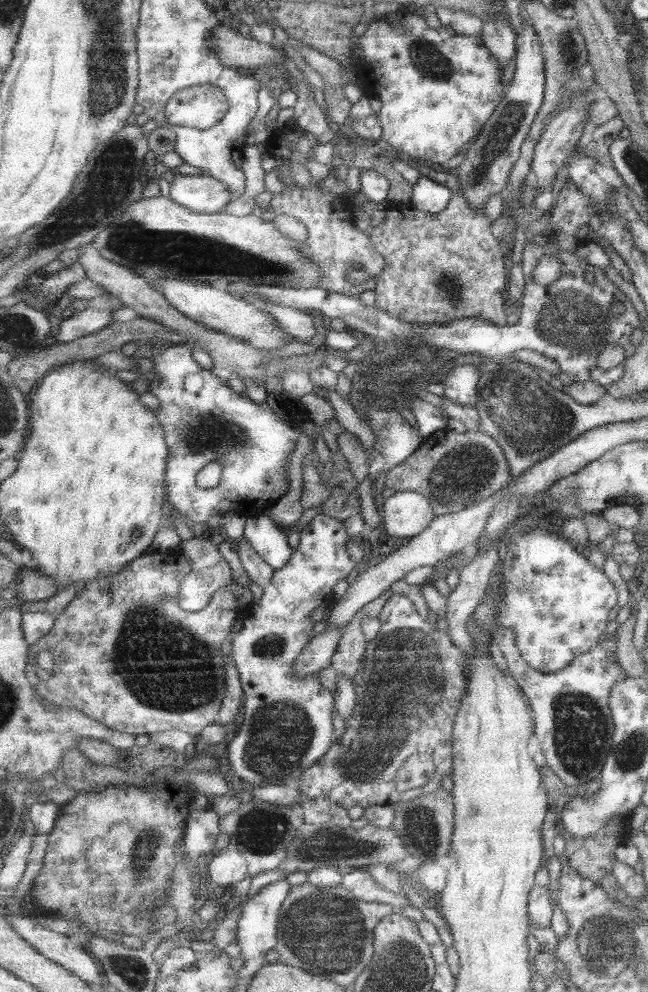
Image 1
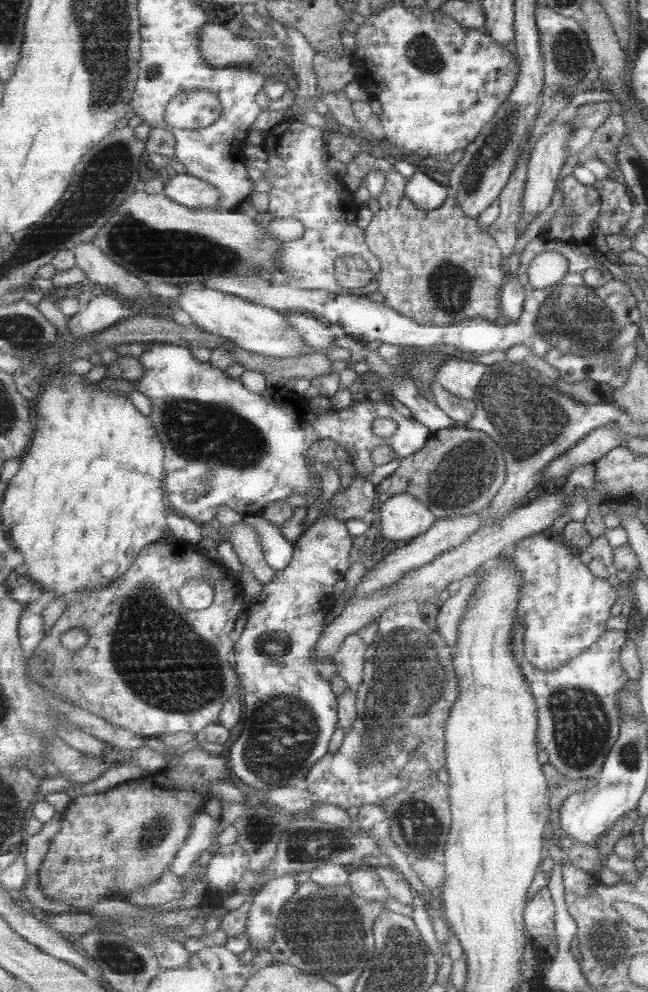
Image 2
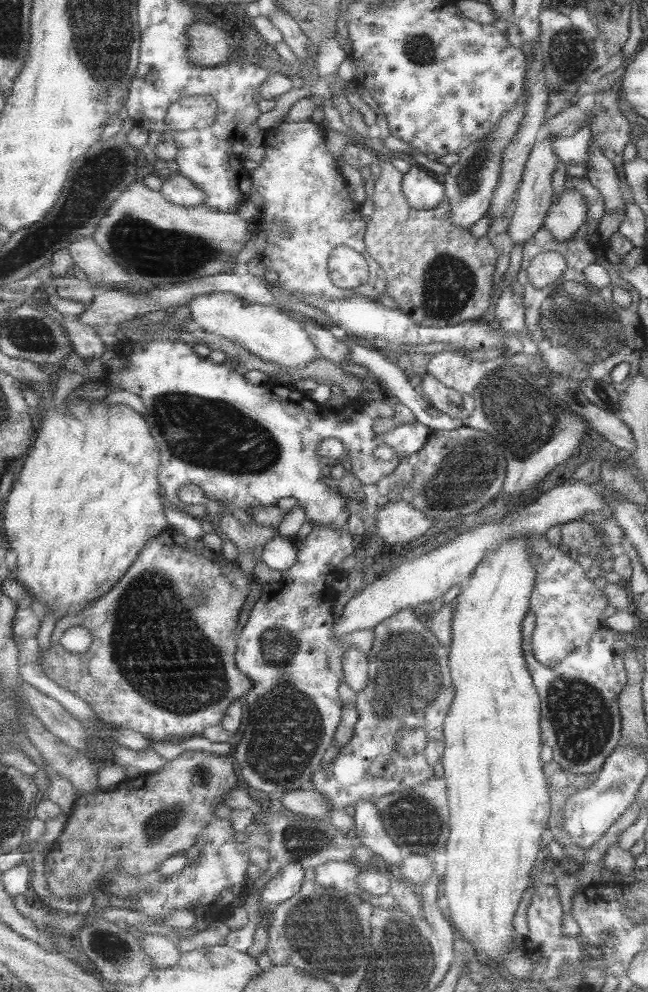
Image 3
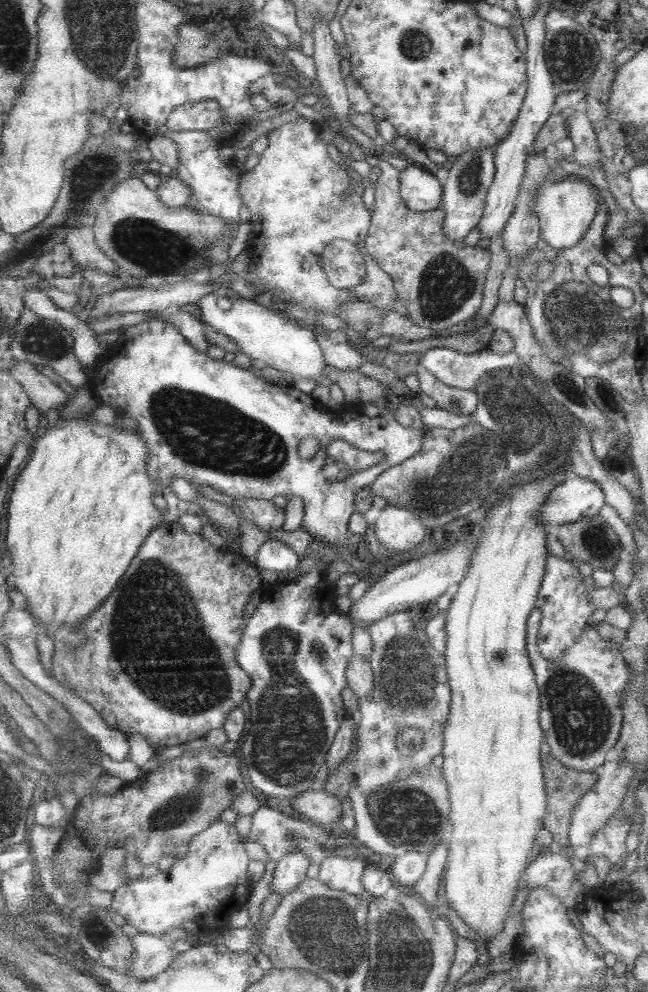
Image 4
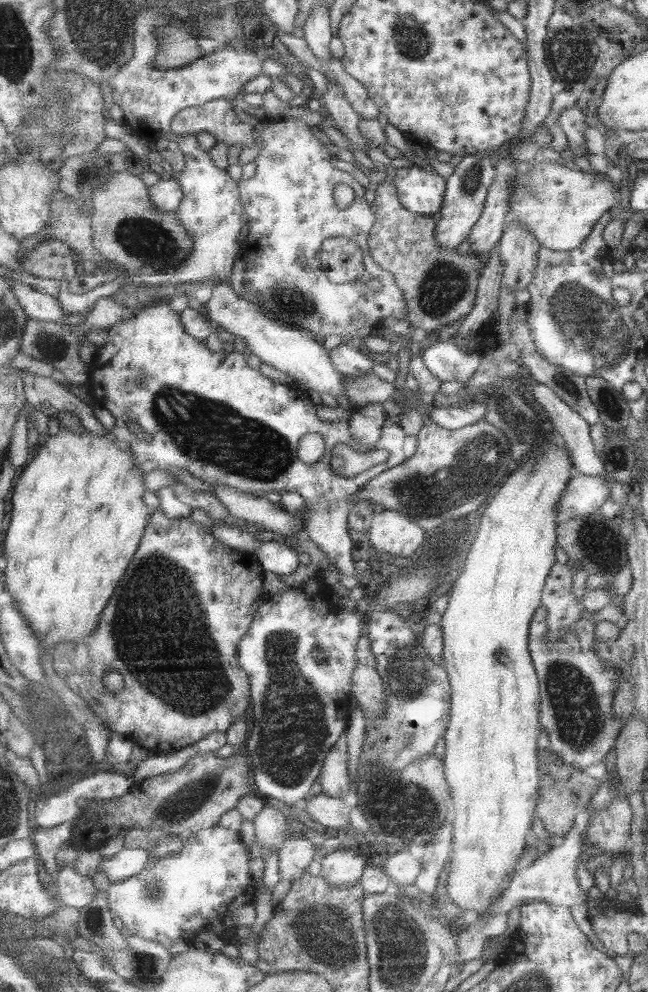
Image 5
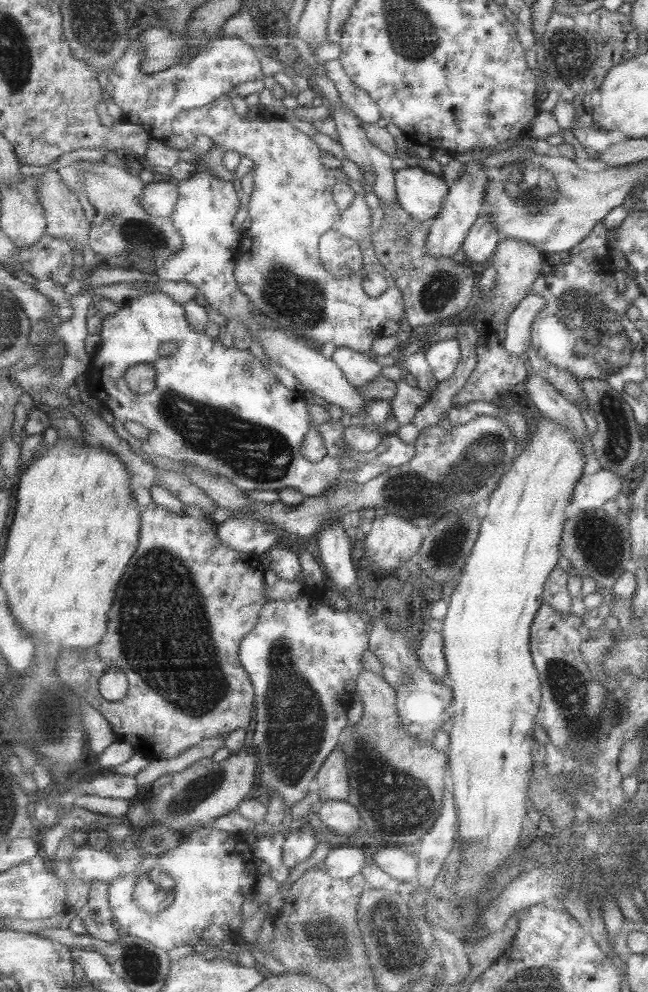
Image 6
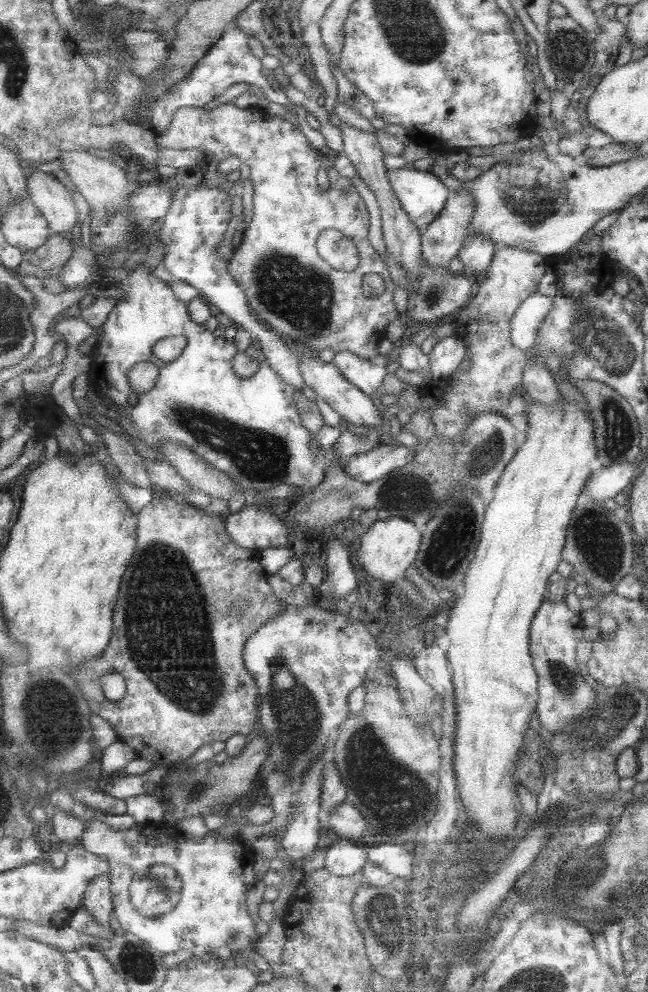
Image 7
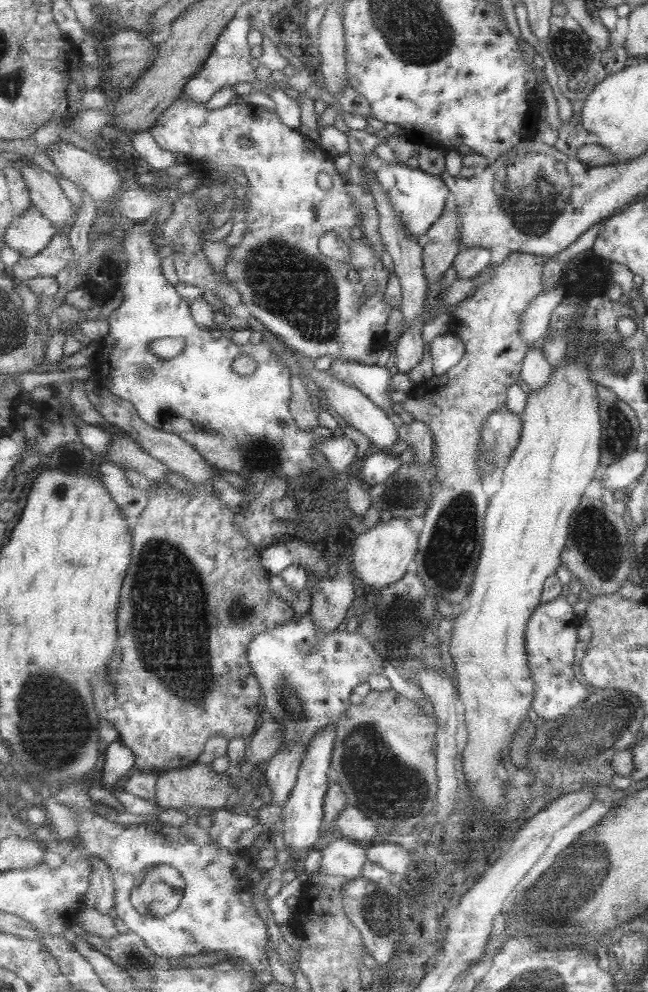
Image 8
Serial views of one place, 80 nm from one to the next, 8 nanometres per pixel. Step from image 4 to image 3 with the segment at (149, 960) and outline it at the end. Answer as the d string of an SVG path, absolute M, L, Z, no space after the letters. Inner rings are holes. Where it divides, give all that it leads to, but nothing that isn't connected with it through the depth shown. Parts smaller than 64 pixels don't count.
M146 934L141 940L143 951L149 955L155 969L166 969L175 966L181 960L183 952L179 949L177 940Z

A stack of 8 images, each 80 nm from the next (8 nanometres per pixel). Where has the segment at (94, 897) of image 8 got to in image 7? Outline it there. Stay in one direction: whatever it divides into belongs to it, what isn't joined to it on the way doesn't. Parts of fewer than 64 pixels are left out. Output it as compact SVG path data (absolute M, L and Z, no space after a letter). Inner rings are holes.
M110 874L95 876L86 890L83 906L103 926L109 927L109 918L114 911Z

